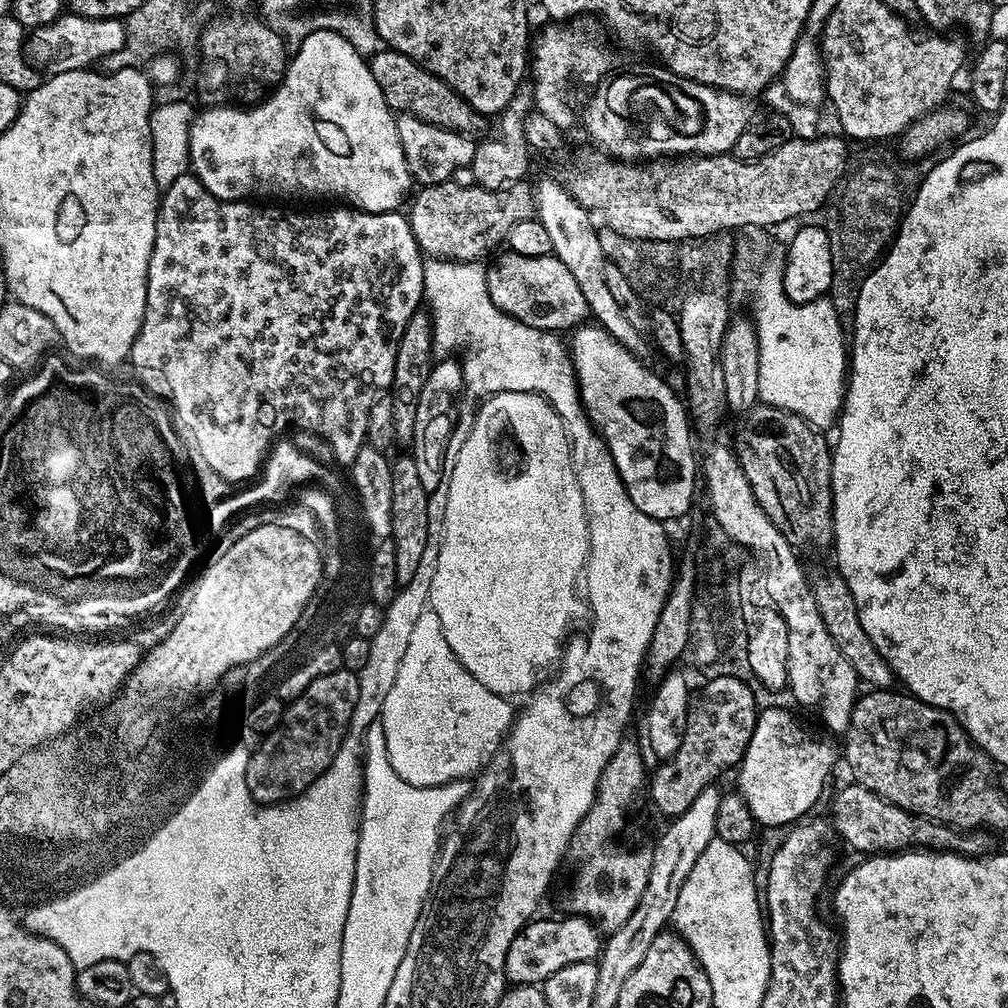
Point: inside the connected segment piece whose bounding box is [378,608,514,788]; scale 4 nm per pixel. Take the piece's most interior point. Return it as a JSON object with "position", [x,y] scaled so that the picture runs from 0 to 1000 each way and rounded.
{"position":[431,730]}

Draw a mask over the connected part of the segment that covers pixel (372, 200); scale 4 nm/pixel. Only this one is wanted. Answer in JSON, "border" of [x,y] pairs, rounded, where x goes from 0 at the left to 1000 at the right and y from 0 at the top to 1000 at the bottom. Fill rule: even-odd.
{"border":[[[319,28],[310,31],[298,44],[294,54],[290,54],[283,75],[271,88],[271,91],[262,99],[248,106],[231,104],[213,104],[201,108],[191,116],[188,129],[188,153],[188,164],[191,174],[194,174],[206,190],[212,192],[217,198],[244,198],[250,195],[258,195],[262,190],[276,190],[280,188],[315,188],[315,190],[335,190],[345,196],[351,196],[351,200],[369,206],[372,211],[394,209],[398,200],[409,185],[409,178],[402,161],[402,153],[399,151],[398,141],[395,139],[394,123],[390,109],[387,108],[379,89],[375,86],[373,78],[369,75],[366,63],[348,44],[340,33],[332,29]]]}

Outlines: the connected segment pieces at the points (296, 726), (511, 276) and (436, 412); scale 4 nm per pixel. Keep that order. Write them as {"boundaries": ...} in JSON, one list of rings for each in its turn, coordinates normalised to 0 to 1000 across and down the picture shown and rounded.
{"boundaries":[[[[339,662],[334,667],[319,669],[319,673],[312,673],[312,677],[308,677],[308,681],[304,681],[304,685],[289,695],[290,699],[286,698],[281,703],[280,716],[259,733],[262,735],[255,740],[254,747],[245,751],[242,775],[255,798],[279,798],[291,790],[299,790],[329,759],[337,737],[345,729],[345,718],[349,715],[351,700],[355,696],[357,672],[352,666],[345,666],[344,662]]],[[[503,248],[494,253],[482,268],[483,291],[497,310],[520,322],[540,328],[563,329],[582,318],[585,311],[581,296],[565,268],[553,254],[523,256]]],[[[438,355],[431,362],[421,381],[412,414],[410,438],[407,451],[413,460],[419,483],[429,490],[437,478],[442,474],[442,459],[446,446],[446,435],[452,418],[455,418],[456,401],[452,396],[461,388],[460,367],[452,355]]]]}

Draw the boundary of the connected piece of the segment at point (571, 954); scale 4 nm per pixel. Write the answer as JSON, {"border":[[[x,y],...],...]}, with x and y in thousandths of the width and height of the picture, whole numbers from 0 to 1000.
{"border":[[[563,907],[561,913],[529,912],[517,921],[502,942],[500,970],[505,977],[539,977],[541,972],[563,956],[590,953],[597,943],[597,926],[585,913]]]}

